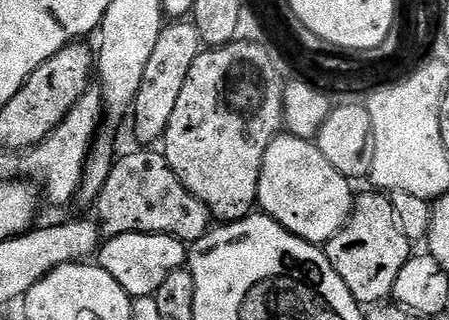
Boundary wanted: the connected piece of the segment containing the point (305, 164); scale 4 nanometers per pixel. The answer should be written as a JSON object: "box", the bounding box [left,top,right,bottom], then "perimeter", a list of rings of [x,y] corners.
{"box":[257,134,356,246],"perimeter":[[[279,134],[268,146],[268,150],[264,150],[264,166],[260,166],[257,207],[302,240],[309,244],[325,246],[350,221],[350,212],[356,199],[356,192],[350,188],[353,188],[351,181],[347,180],[344,174],[340,174],[340,170],[336,170],[336,166],[332,166],[328,158],[324,158],[314,140]]]}

